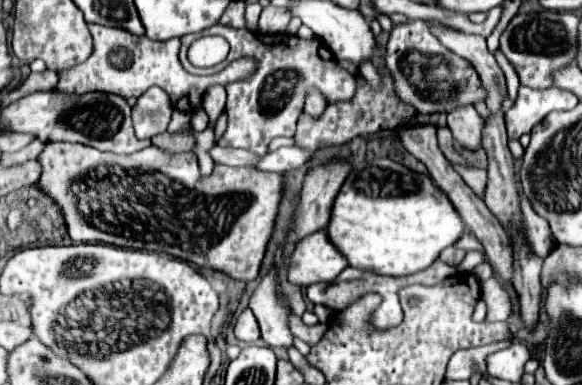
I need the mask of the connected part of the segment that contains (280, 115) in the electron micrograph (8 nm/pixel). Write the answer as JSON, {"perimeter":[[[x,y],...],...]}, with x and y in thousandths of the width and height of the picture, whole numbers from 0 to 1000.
{"perimeter":[[[378,60],[351,75],[344,96],[351,91],[378,91],[395,112],[395,138],[392,148],[361,174],[361,179],[340,179],[330,174],[330,164],[320,153],[323,132],[323,106],[333,106],[330,91],[313,96],[313,127],[309,127],[309,164],[323,190],[333,195],[361,195],[375,190],[385,174],[392,174],[399,158],[416,153],[416,148],[433,148],[440,158],[440,179],[426,205],[392,216],[392,262],[388,262],[388,294],[392,294],[392,335],[375,366],[375,377],[388,382],[416,382],[443,408],[460,397],[460,377],[474,351],[491,351],[502,356],[509,345],[509,314],[512,299],[519,294],[522,273],[522,231],[560,231],[560,242],[570,242],[570,268],[574,262],[591,262],[608,247],[612,231],[612,205],[601,190],[591,190],[577,169],[577,153],[570,138],[553,117],[546,96],[540,101],[515,101],[502,91],[450,91],[450,86],[430,86],[423,75],[395,75]]]}

